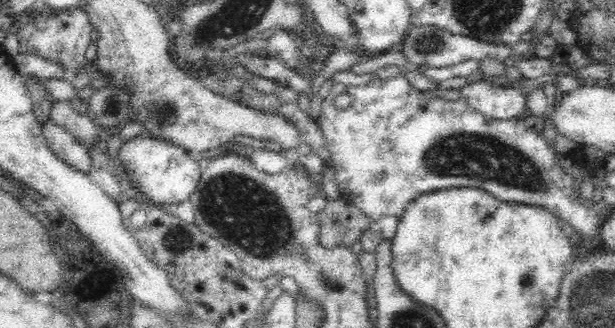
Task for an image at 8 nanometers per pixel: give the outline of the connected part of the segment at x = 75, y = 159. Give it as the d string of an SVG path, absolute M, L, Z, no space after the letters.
M50 117L45 123L41 123L40 129L45 142L57 154L57 157L65 160L77 170L85 173L89 171L91 156L89 156L87 146L83 146L79 138L69 133L61 125L55 125Z

